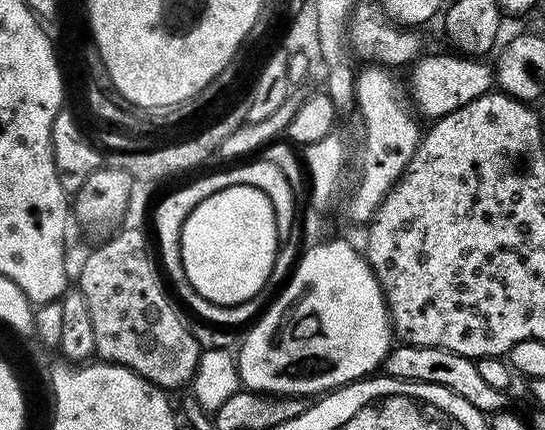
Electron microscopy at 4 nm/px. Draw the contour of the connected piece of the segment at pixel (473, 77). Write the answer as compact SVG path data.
M447 52L447 53L448 54L425 53L423 56L417 58L415 62L411 63L410 71L412 70L412 75L409 76L408 82L406 78L406 90L407 93L410 95L411 105L415 107L415 109L419 111L421 115L423 115L422 113L424 113L425 116L428 117L428 120L435 120L441 118L442 116L446 116L450 112L454 112L458 108L462 108L462 104L470 104L470 100L478 100L478 96L482 96L483 94L489 93L489 91L491 91L494 86L494 70L493 67L489 65L489 63L488 66L486 63L484 63L487 61L481 60L479 57L476 56L461 56L459 53L456 52Z

